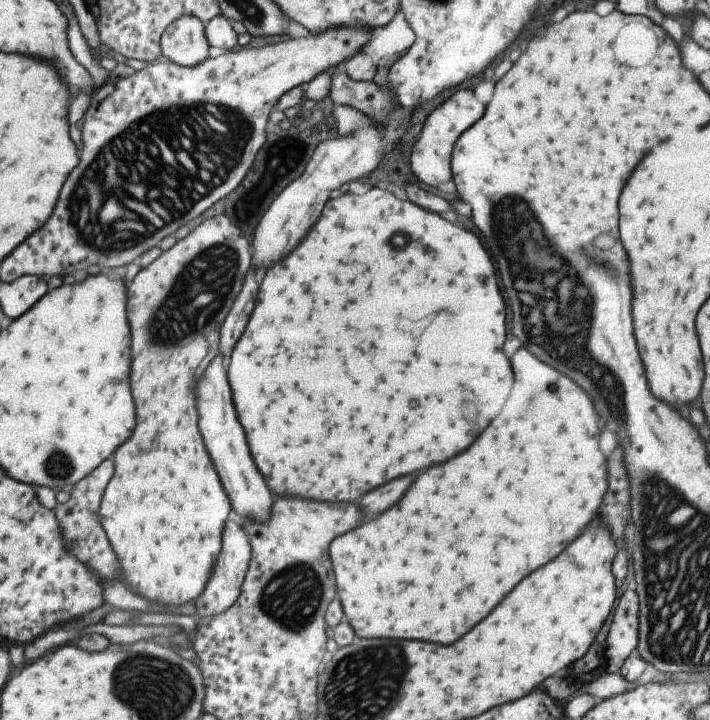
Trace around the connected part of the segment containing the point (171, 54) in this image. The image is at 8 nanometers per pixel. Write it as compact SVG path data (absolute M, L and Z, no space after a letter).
M179 16L160 36L161 55L181 66L203 62L208 57L209 46L204 35L204 24L195 16Z

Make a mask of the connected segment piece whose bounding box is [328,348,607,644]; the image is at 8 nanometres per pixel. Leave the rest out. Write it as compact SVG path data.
M519 348L509 358L509 362L513 368L513 386L511 386L511 394L505 402L507 410L511 408L509 414L503 414L503 410L501 410L501 422L491 422L483 430L483 434L469 446L469 450L465 450L457 458L443 462L441 466L431 466L429 470L421 472L419 474L421 478L415 480L411 490L389 510L381 512L377 518L363 522L359 528L354 528L329 543L328 554L331 566L333 566L336 597L345 614L344 619L353 629L355 636L361 636L361 638L415 638L415 640L427 640L427 642L435 642L435 644L451 644L457 638L461 638L471 626L475 626L481 618L485 618L485 614L489 614L489 610L493 610L493 606L497 604L497 594L501 600L519 580L523 580L535 568L553 560L569 544L569 540L573 542L585 530L585 526L597 517L597 508L603 500L603 494L607 492L607 464L605 464L605 456L599 450L599 424L597 424L599 418L593 408L593 402L565 374L543 364L533 354L529 354L525 348Z

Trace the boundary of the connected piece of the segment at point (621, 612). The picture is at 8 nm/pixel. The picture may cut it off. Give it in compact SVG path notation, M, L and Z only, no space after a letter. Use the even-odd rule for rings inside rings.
M625 590L611 614L609 632L605 638L605 664L607 672L619 673L623 661L637 646L637 594Z

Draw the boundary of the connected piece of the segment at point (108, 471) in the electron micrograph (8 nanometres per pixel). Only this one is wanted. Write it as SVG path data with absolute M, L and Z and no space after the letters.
M109 454L109 457L91 470L87 476L77 480L69 493L69 500L65 504L57 503L52 510L57 518L61 536L65 540L67 552L75 555L75 558L97 578L101 586L107 582L107 578L115 578L115 570L117 570L117 560L113 558L113 552L109 550L109 542L101 528L98 514L105 484L113 476L113 454Z

